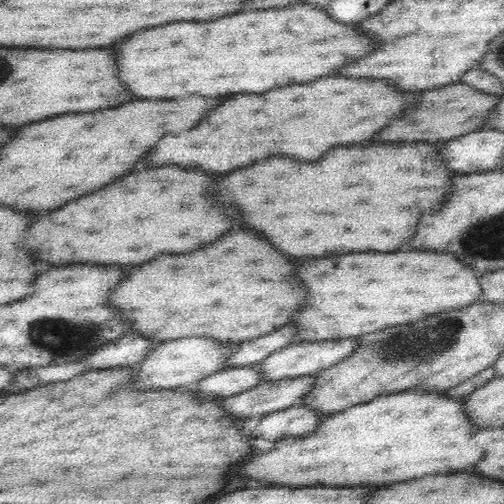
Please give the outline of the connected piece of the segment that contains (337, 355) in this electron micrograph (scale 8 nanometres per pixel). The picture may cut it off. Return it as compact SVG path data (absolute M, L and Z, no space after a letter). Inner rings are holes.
M353 338L338 340L317 340L292 343L286 348L274 352L259 363L257 369L265 381L276 382L276 380L292 379L302 376L318 375L320 372L339 364L344 358L348 358L352 352L356 352L358 341Z

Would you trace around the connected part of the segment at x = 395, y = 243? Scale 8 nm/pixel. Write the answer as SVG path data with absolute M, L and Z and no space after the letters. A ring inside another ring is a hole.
M438 143L430 144L384 144L384 146L336 146L332 152L328 152L322 160L318 162L310 162L310 164L304 164L304 166L298 166L294 160L290 158L270 158L270 160L262 160L262 162L256 162L254 166L250 168L244 168L244 170L238 170L238 172L232 172L224 178L220 178L220 182L216 184L216 194L226 200L228 204L236 204L240 210L242 210L242 228L246 230L258 230L262 232L264 236L268 236L272 240L272 244L282 250L286 256L294 258L294 256L332 256L332 254L348 254L348 252L370 252L370 250L376 250L376 252L392 252L392 250L398 250L400 246L408 244L408 240L412 236L416 236L416 230L418 230L418 222L424 214L432 214L432 212L438 212L444 202L448 200L448 188L454 180L454 172L450 172L442 162L440 162L440 147Z

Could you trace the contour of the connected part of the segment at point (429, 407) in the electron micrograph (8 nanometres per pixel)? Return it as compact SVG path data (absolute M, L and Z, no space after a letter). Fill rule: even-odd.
M408 390L406 392L380 396L373 402L352 406L343 411L334 413L322 420L321 426L308 436L300 436L300 438L284 438L280 442L276 442L276 448L272 452L266 454L256 454L250 458L250 462L246 462L242 466L242 476L250 476L254 480L268 480L272 484L284 484L284 486L306 486L306 484L328 484L328 486L358 486L358 484L368 484L368 486L382 486L382 484L392 484L392 482L408 482L414 478L422 478L428 474L436 474L436 468L440 468L440 472L456 472L456 470L464 471L464 468L470 470L472 464L478 464L483 459L484 452L480 451L480 443L477 437L480 432L475 428L475 424L470 421L464 402L462 399L454 399L447 394L440 392L425 392L424 390Z

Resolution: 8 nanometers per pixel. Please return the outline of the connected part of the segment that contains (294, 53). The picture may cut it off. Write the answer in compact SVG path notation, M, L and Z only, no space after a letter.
M298 2L290 8L268 8L258 12L240 12L212 22L176 22L162 28L152 28L142 34L134 34L122 44L116 44L120 80L138 98L170 100L188 94L196 96L224 96L224 94L260 94L278 86L304 84L316 78L324 78L330 72L340 70L348 60L368 56L378 48L378 41L360 29L340 24L329 18L320 7Z

